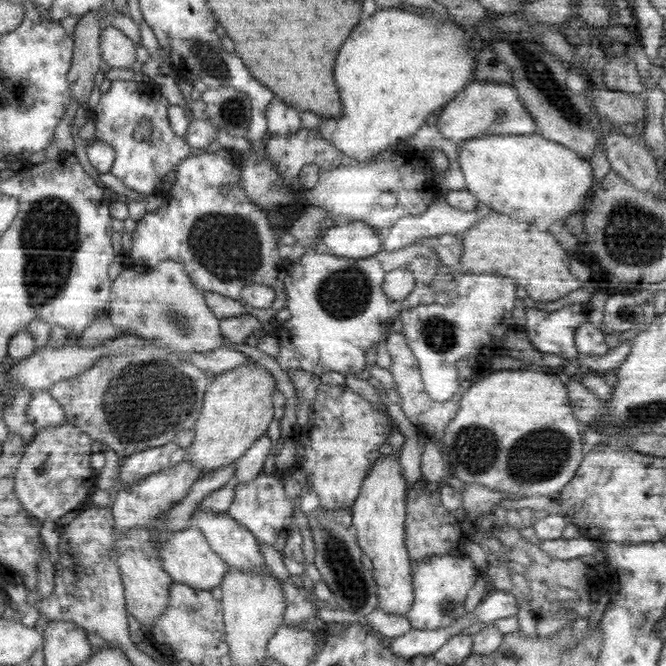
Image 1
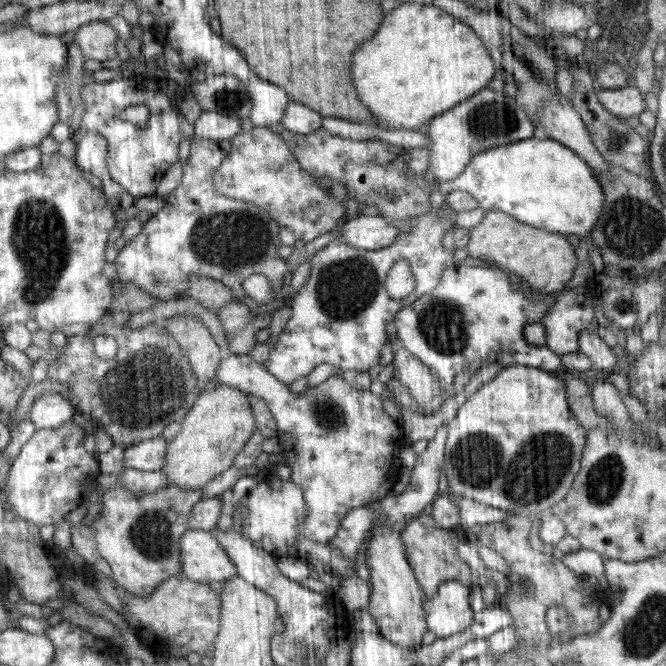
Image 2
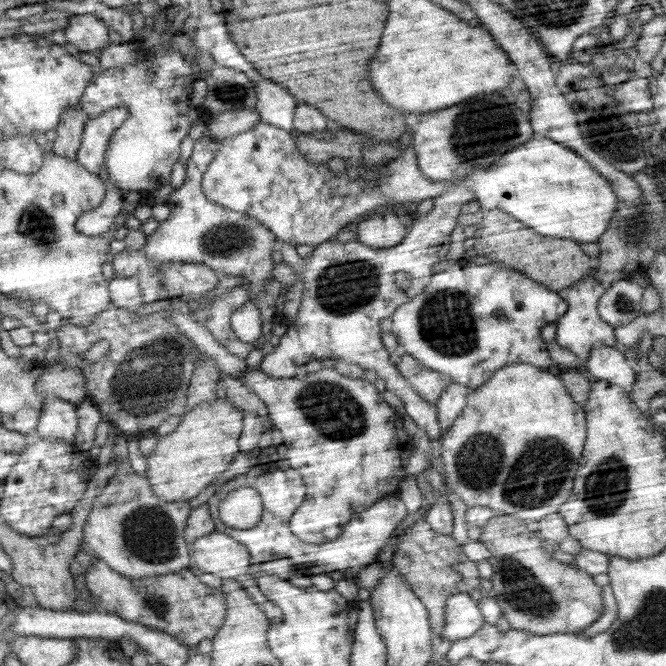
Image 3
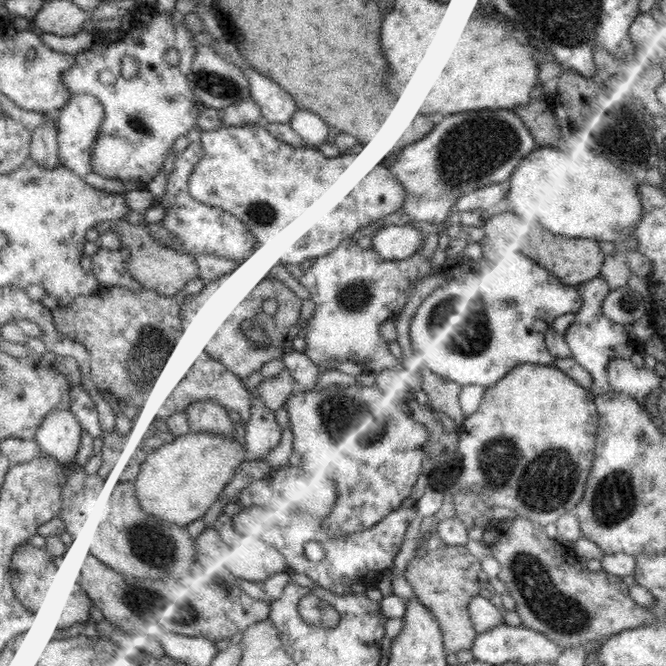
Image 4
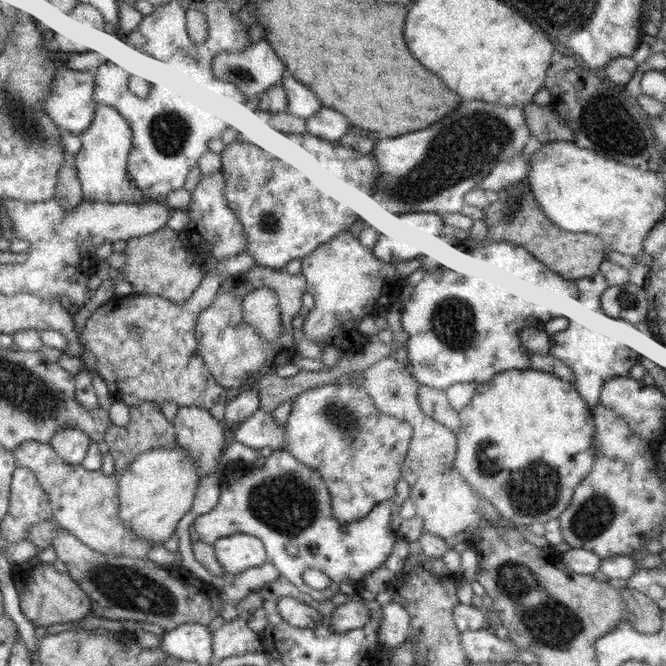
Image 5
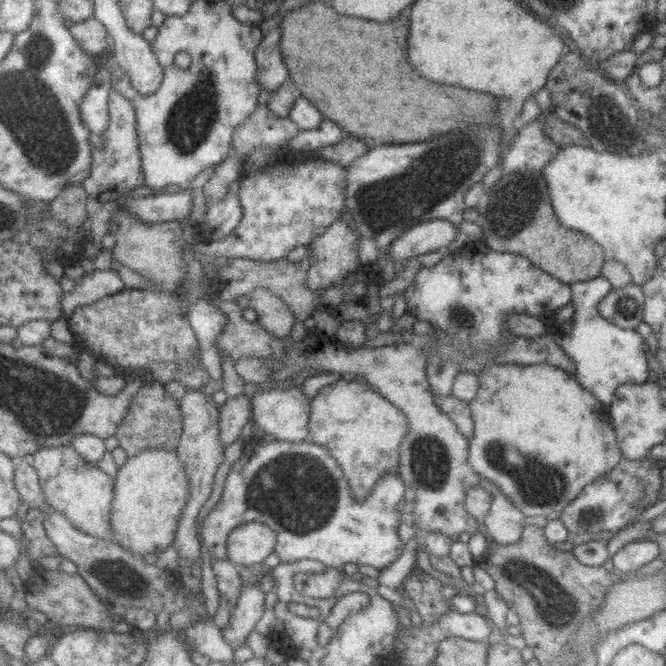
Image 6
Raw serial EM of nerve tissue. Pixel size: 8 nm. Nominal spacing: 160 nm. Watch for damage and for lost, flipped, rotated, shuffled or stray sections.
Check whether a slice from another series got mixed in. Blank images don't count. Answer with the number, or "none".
none

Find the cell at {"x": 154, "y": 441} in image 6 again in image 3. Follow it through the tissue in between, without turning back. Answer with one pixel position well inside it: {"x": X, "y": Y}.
{"x": 44, "y": 567}

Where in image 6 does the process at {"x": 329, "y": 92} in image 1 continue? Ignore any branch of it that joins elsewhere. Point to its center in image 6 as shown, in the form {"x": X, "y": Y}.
{"x": 357, "y": 72}

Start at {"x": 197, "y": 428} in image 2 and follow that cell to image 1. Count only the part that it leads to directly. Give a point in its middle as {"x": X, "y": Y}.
{"x": 237, "y": 406}

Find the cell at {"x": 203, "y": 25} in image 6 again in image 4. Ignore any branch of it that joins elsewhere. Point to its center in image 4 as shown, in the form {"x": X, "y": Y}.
{"x": 143, "y": 114}

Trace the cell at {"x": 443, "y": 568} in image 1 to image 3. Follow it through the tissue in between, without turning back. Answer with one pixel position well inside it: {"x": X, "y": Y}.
{"x": 462, "y": 618}

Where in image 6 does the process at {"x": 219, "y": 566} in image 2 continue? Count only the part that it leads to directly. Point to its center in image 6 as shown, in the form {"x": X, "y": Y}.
{"x": 247, "y": 545}

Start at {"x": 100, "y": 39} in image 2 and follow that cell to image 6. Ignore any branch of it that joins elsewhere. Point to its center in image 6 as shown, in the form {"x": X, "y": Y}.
{"x": 89, "y": 34}

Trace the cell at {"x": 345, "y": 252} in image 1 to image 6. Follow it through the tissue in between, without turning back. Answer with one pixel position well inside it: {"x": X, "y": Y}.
{"x": 430, "y": 236}

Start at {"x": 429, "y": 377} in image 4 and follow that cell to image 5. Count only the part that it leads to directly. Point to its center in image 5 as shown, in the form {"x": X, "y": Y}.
{"x": 434, "y": 404}

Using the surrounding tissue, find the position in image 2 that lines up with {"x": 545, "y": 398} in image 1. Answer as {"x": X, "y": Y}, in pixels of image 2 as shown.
{"x": 542, "y": 399}

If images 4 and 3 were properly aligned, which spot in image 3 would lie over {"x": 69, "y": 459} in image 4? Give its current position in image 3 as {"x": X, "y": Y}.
{"x": 74, "y": 456}

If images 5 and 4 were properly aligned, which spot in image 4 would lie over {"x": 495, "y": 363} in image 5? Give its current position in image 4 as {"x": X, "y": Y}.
{"x": 507, "y": 359}

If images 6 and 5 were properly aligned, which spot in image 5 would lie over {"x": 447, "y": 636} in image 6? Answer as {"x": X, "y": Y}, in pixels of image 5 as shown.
{"x": 445, "y": 648}

